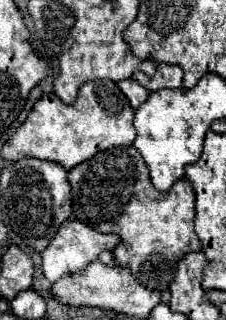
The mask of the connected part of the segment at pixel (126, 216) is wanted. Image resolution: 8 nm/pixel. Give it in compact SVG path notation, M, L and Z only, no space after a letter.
M117 146L109 148L105 152L95 154L93 158L77 164L73 170L69 170L69 184L71 184L71 198L73 198L73 216L81 220L83 224L89 224L97 232L103 234L117 234L119 244L113 248L115 264L121 268L129 268L143 286L153 290L165 290L169 282L175 276L177 262L189 254L201 250L201 242L193 230L195 220L195 192L189 184L189 180L179 180L173 184L171 190L159 192L153 188L149 180L149 170L145 166L145 160L133 146Z

